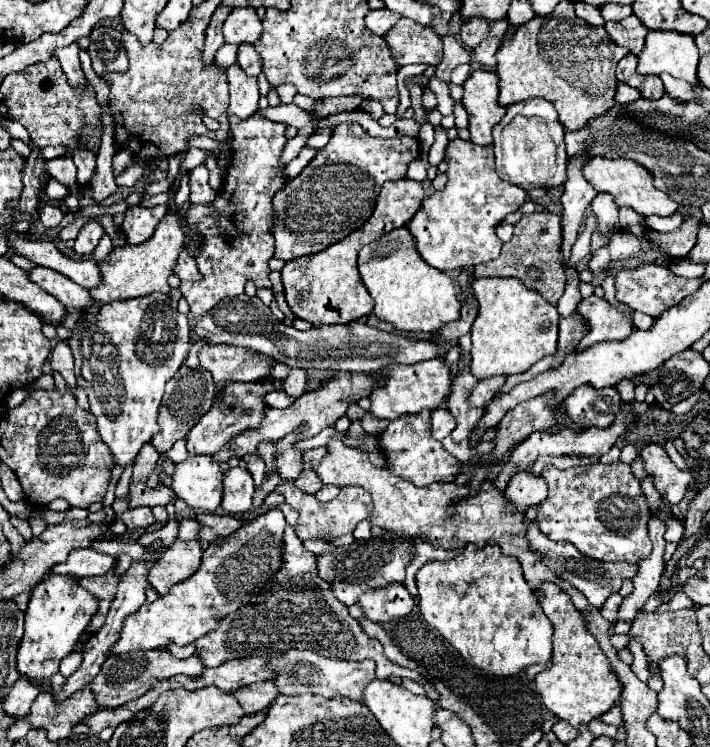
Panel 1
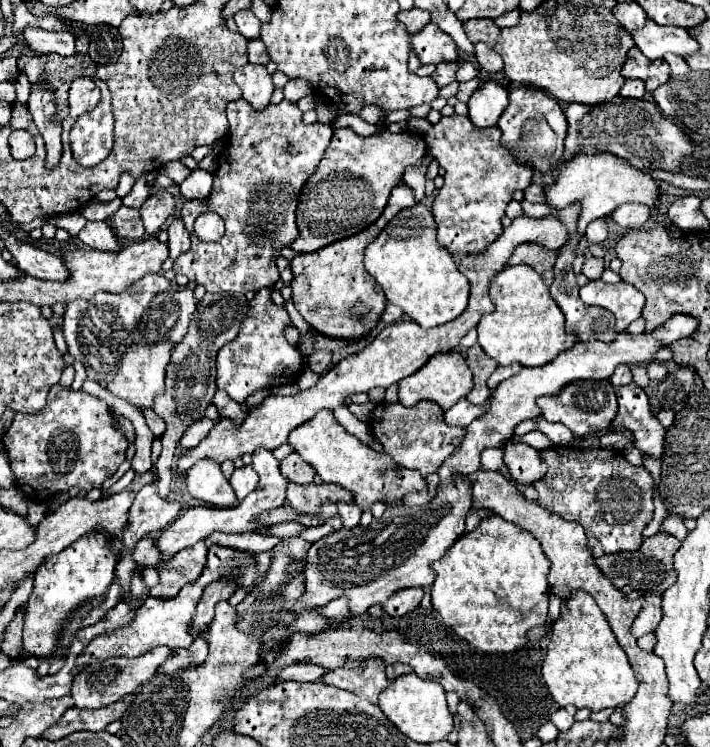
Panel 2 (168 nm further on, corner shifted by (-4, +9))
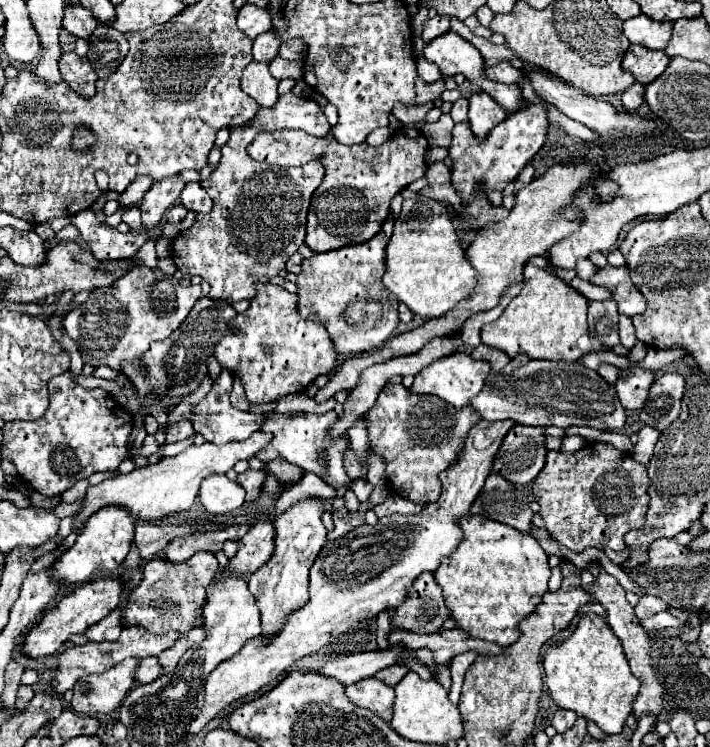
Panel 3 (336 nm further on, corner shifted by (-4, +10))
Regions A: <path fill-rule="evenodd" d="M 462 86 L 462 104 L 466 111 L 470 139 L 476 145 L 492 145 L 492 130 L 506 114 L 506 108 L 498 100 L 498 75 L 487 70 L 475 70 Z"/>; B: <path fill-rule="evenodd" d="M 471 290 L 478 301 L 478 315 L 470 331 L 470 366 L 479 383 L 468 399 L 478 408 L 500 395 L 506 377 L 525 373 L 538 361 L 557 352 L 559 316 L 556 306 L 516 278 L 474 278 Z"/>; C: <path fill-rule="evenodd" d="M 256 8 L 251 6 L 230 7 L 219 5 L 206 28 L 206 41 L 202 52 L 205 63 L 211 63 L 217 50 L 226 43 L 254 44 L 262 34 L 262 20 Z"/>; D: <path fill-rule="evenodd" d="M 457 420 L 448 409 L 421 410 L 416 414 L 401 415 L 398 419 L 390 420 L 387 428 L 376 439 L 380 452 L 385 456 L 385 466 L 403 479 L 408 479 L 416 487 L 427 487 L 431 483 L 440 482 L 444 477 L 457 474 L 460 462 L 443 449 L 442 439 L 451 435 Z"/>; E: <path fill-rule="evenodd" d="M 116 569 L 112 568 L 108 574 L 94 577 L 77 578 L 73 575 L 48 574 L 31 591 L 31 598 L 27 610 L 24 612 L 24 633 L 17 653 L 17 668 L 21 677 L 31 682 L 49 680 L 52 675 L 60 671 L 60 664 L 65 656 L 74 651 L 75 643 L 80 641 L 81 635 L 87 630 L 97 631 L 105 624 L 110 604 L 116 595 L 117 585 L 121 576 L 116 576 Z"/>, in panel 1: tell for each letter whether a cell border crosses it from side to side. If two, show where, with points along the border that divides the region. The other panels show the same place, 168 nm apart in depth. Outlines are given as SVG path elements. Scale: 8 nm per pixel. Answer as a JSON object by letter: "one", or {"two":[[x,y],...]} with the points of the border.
{"A":"one","B":{"two":[[505,378],[502,375],[493,375],[479,380]]},"C":{"two":[[234,8],[222,24],[221,32],[225,41]]},"D":{"two":[[430,412],[431,433],[440,441]]},"E":{"two":[[80,578],[79,583],[98,602],[89,624]]}}

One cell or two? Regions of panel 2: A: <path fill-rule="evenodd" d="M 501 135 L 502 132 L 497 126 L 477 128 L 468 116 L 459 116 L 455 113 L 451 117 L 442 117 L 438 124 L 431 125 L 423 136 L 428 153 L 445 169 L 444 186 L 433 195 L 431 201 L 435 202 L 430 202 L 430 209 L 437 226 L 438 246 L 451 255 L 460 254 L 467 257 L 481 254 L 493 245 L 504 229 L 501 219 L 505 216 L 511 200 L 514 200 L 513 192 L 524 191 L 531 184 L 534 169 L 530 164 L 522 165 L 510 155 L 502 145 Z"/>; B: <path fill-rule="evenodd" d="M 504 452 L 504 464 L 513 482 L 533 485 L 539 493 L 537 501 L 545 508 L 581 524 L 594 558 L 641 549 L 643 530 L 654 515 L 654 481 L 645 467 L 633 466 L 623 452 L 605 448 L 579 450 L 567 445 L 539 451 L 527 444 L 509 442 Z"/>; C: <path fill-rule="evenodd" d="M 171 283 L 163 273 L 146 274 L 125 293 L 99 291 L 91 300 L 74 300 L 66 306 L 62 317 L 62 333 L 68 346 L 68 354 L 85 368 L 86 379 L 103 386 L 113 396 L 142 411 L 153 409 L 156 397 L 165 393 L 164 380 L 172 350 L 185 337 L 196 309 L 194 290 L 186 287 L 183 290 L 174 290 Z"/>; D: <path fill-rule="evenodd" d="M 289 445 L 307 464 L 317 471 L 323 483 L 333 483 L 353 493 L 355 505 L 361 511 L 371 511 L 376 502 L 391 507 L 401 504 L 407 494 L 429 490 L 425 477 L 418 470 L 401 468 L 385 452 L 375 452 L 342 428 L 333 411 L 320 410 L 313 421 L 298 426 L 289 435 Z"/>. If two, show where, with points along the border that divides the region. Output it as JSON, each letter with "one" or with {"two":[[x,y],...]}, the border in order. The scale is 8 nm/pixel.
{"A":"one","B":{"two":[[540,451],[540,458],[547,467],[546,472],[531,484]]},"C":"one","D":"one"}

